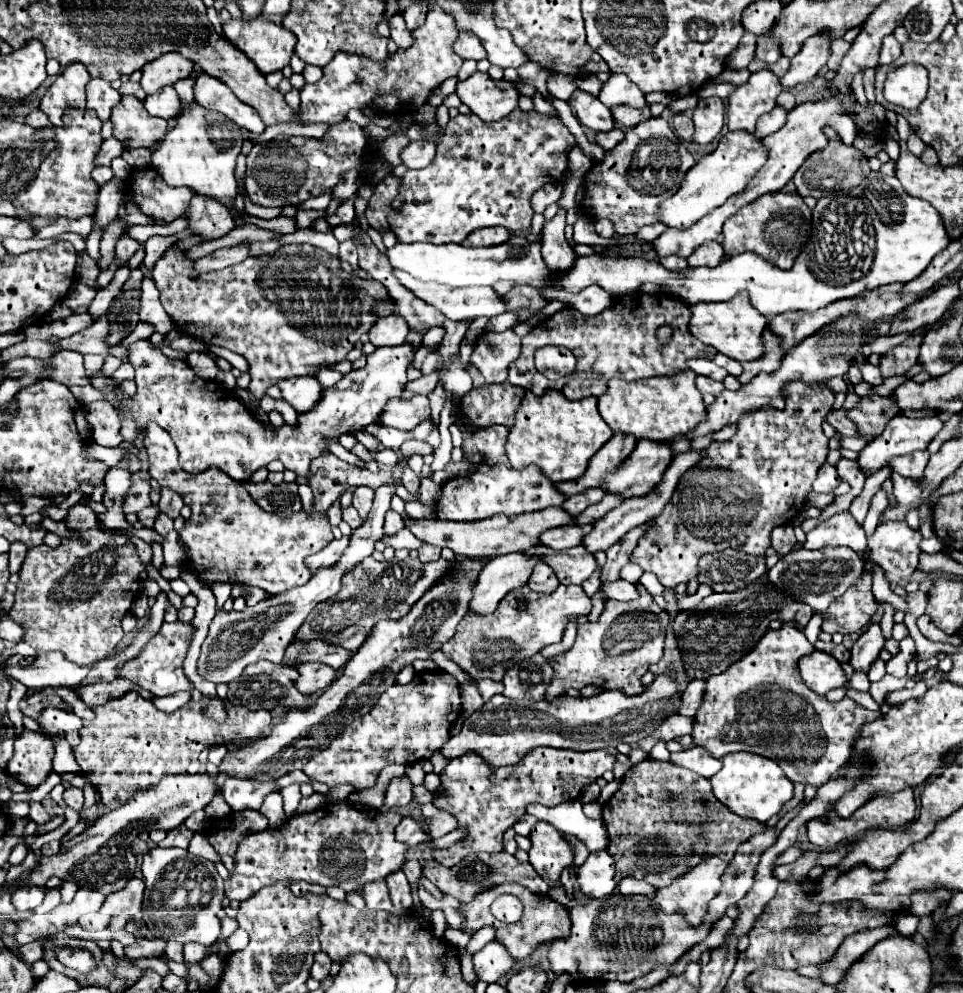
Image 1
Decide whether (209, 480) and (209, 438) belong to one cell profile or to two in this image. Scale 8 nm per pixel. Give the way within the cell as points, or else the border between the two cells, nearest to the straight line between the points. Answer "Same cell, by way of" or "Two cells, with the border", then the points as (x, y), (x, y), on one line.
Two cells, with the border (170, 434), (178, 448), (180, 467), (185, 472), (189, 474), (202, 474), (208, 469), (216, 468), (223, 471), (234, 481), (245, 484)

